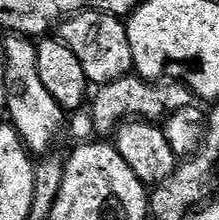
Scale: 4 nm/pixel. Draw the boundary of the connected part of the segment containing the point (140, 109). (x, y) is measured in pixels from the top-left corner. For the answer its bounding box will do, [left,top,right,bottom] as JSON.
[90,74,193,138]

